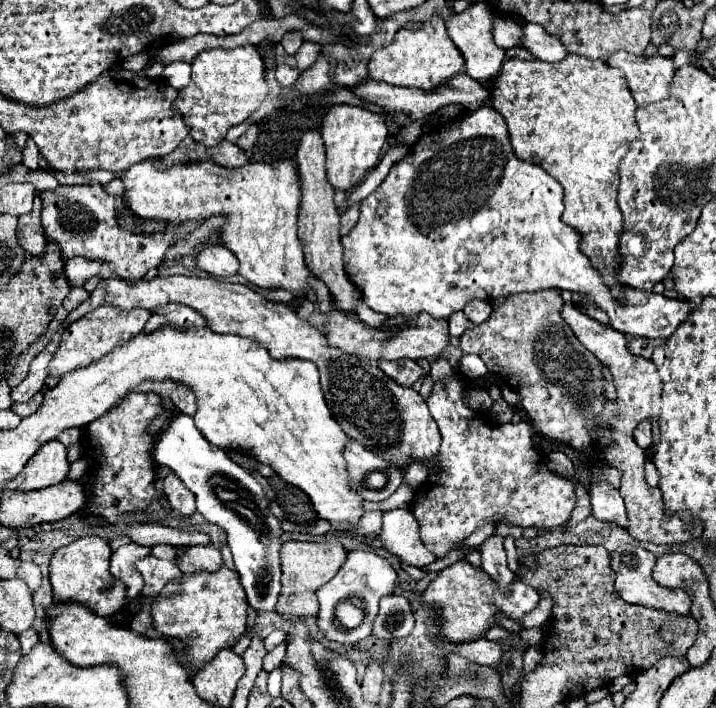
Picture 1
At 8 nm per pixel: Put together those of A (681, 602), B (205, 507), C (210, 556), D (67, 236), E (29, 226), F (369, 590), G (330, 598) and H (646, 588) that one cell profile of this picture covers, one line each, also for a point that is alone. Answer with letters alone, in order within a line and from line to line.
A H
B
C
D
E
F G

